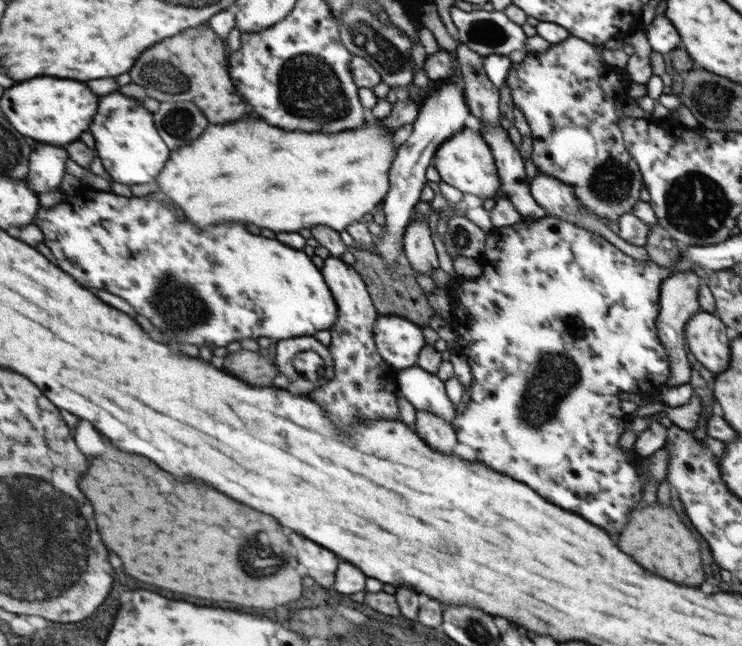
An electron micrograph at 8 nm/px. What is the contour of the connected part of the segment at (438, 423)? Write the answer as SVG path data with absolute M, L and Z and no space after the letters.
M417 410L415 412L414 430L416 434L424 440L427 446L431 446L432 450L441 454L455 454L455 437L454 430L449 422L445 422L443 418L429 414L425 410Z

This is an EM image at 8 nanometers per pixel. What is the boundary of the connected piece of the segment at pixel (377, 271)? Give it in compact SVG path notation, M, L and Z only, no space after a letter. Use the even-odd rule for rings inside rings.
M347 247L346 251L353 254L355 261L351 266L359 274L363 284L366 286L378 315L403 317L419 327L428 324L429 320L434 316L433 307L427 303L425 294L417 285L414 272L407 263L399 262L398 266L387 268L385 262L373 252L356 250L352 247Z

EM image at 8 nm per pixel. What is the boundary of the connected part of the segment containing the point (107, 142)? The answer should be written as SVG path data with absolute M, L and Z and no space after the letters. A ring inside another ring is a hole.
M113 92L101 98L101 110L97 110L97 118L93 120L95 148L102 166L113 182L121 184L145 184L153 182L163 164L167 162L169 150L157 136L153 128L153 114L135 98L127 98L121 92Z

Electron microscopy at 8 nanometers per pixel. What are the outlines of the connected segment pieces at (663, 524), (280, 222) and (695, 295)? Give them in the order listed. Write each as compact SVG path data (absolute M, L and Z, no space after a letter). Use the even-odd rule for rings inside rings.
M657 500L653 504L633 508L633 522L621 530L617 546L621 546L625 554L633 554L633 558L637 558L645 570L653 570L671 582L685 586L705 586L705 578L709 578L709 574L705 574L705 558L701 558L701 534L693 530L691 522L689 526L683 524L673 508L661 506Z
M241 118L227 124L208 124L203 134L189 146L173 150L165 174L157 178L162 196L169 196L173 204L189 218L195 226L203 228L221 220L235 220L241 224L263 226L273 232L297 232L301 228L323 224L338 233L372 212L374 206L383 202L388 192L388 170L395 160L393 131L384 120L365 122L361 128L341 130L333 134L323 132L285 132L269 126L261 120Z
M691 268L670 274L659 286L659 312L655 317L655 332L659 342L664 344L669 360L669 380L664 382L667 387L685 384L689 380L689 360L683 350L683 326L700 312L699 292L699 278Z

